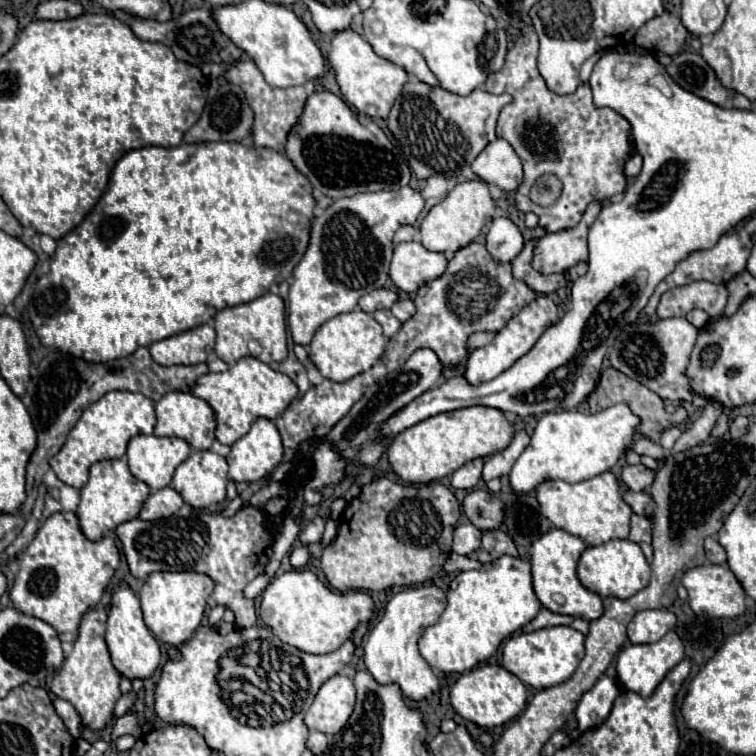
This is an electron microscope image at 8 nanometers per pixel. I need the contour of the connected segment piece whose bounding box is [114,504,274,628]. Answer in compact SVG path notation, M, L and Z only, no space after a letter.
M184 504L170 518L154 522L134 518L116 526L114 532L122 542L132 576L144 580L148 574L158 570L194 570L208 574L214 580L214 592L208 598L208 606L228 606L236 614L238 628L256 624L254 602L246 600L242 596L242 590L264 570L274 544L274 536L268 532L266 518L260 508L244 506L228 518L222 512L198 510Z

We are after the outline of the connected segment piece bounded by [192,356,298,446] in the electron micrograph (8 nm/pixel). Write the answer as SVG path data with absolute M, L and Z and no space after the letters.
M246 356L232 364L226 372L208 372L200 376L192 394L206 400L212 406L218 422L216 440L232 446L250 430L256 418L264 416L274 420L278 414L282 414L286 406L296 398L298 388L286 374L272 370L268 364L260 362L254 356Z

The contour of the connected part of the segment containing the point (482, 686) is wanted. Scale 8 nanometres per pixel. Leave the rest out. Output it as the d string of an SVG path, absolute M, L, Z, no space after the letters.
M484 664L470 670L470 674L462 674L458 678L458 682L450 690L450 702L464 720L470 720L482 728L502 726L514 720L524 710L526 686L506 668L498 664Z

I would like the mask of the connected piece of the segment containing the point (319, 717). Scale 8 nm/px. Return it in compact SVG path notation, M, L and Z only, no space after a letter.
M334 674L320 686L310 710L304 716L304 724L310 730L336 734L342 730L344 722L348 722L354 710L354 702L356 690L352 680L348 676Z

